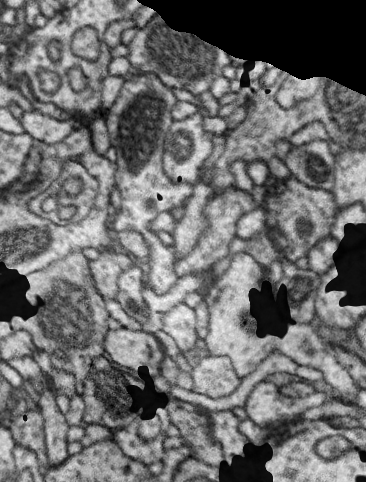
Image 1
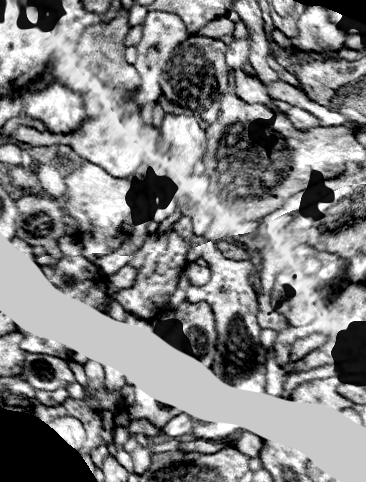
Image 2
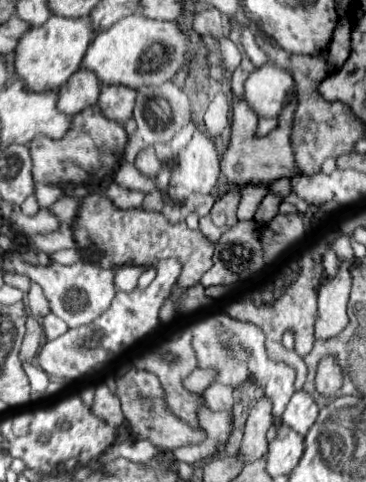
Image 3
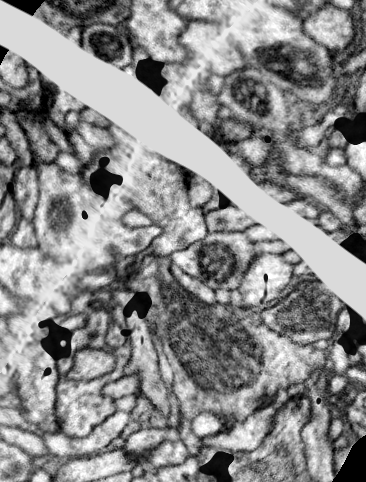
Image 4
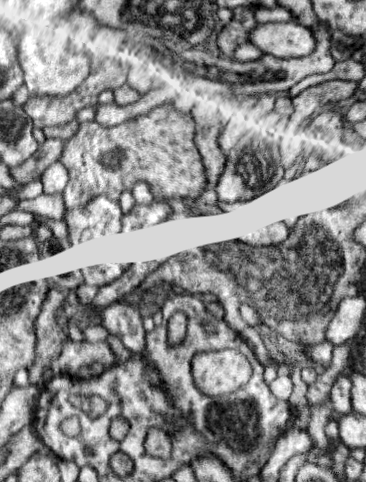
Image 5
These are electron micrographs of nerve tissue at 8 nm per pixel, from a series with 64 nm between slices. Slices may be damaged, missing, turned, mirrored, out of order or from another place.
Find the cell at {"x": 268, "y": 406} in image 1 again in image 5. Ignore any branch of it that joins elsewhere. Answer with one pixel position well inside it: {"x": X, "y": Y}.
{"x": 287, "y": 40}

